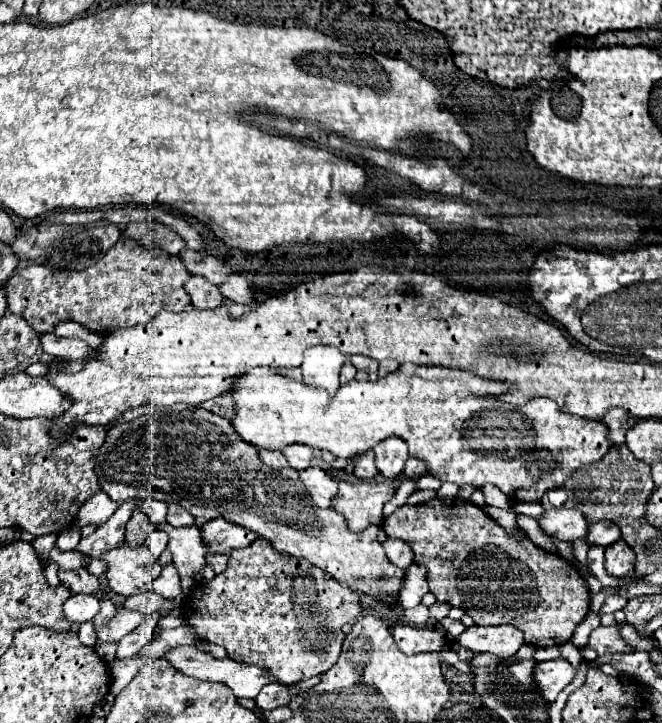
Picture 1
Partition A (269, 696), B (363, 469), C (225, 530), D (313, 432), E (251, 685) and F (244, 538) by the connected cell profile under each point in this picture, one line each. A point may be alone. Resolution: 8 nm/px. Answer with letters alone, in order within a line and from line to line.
A
B
C F
D
E

